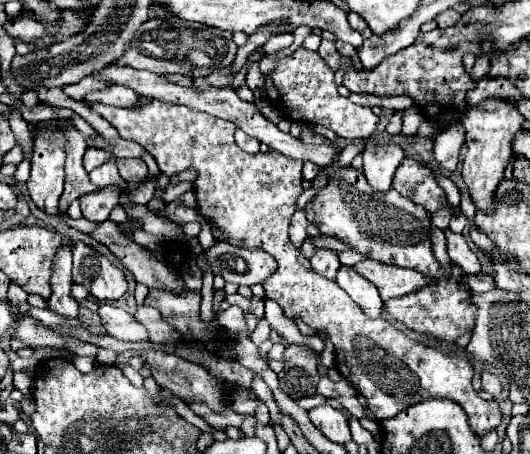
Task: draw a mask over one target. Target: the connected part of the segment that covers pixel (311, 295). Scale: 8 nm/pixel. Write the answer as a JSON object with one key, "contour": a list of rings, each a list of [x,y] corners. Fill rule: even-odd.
{"contour":[[[151,100],[135,108],[115,108],[99,102],[89,104],[89,108],[117,128],[121,138],[141,144],[157,160],[161,172],[183,172],[189,168],[199,172],[195,178],[199,214],[207,216],[211,224],[225,234],[229,244],[245,250],[265,250],[275,258],[277,270],[263,282],[265,298],[279,302],[287,318],[303,318],[315,332],[329,336],[335,346],[335,368],[359,390],[377,420],[393,418],[425,398],[445,396],[461,404],[475,434],[483,436],[487,430],[497,428],[501,422],[499,406],[495,400],[481,400],[473,390],[473,366],[463,354],[445,354],[419,344],[383,316],[369,318],[335,280],[315,272],[309,258],[293,246],[287,230],[297,208],[297,198],[303,192],[301,160],[285,158],[275,150],[267,154],[247,154],[233,140],[233,122],[185,106],[169,106]]]}

